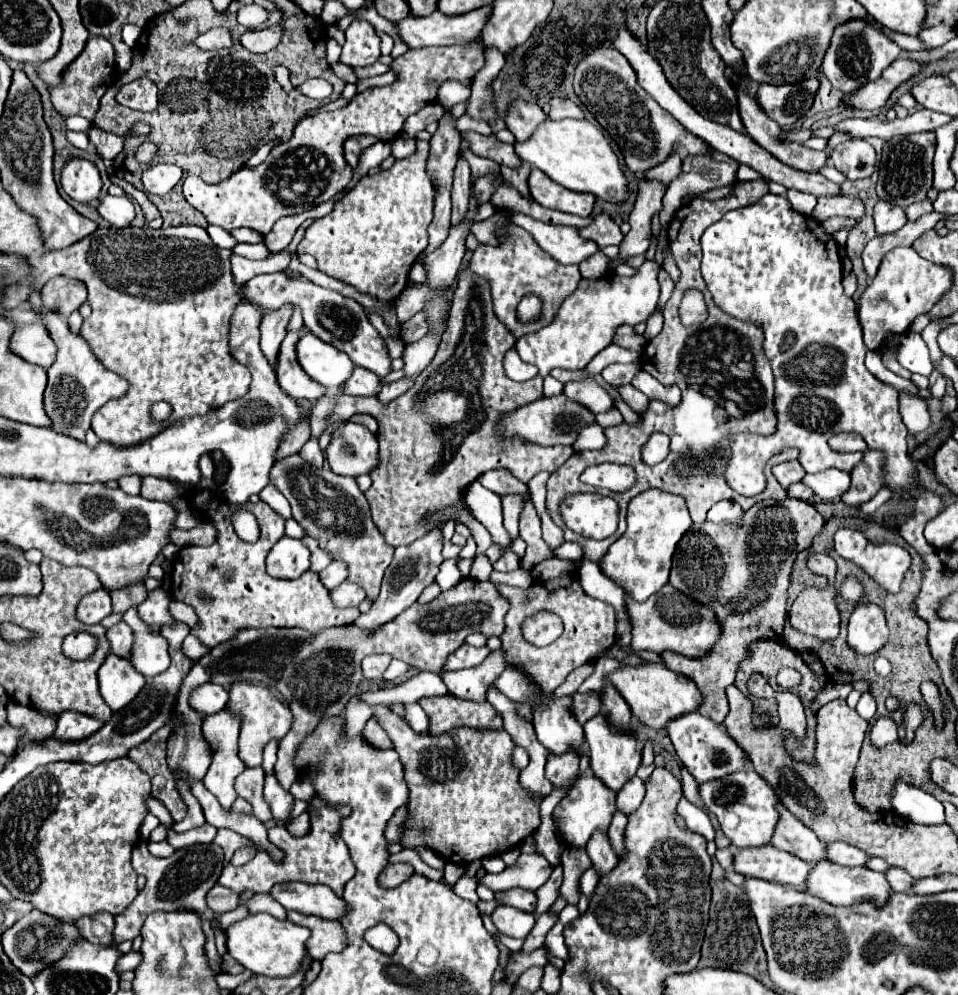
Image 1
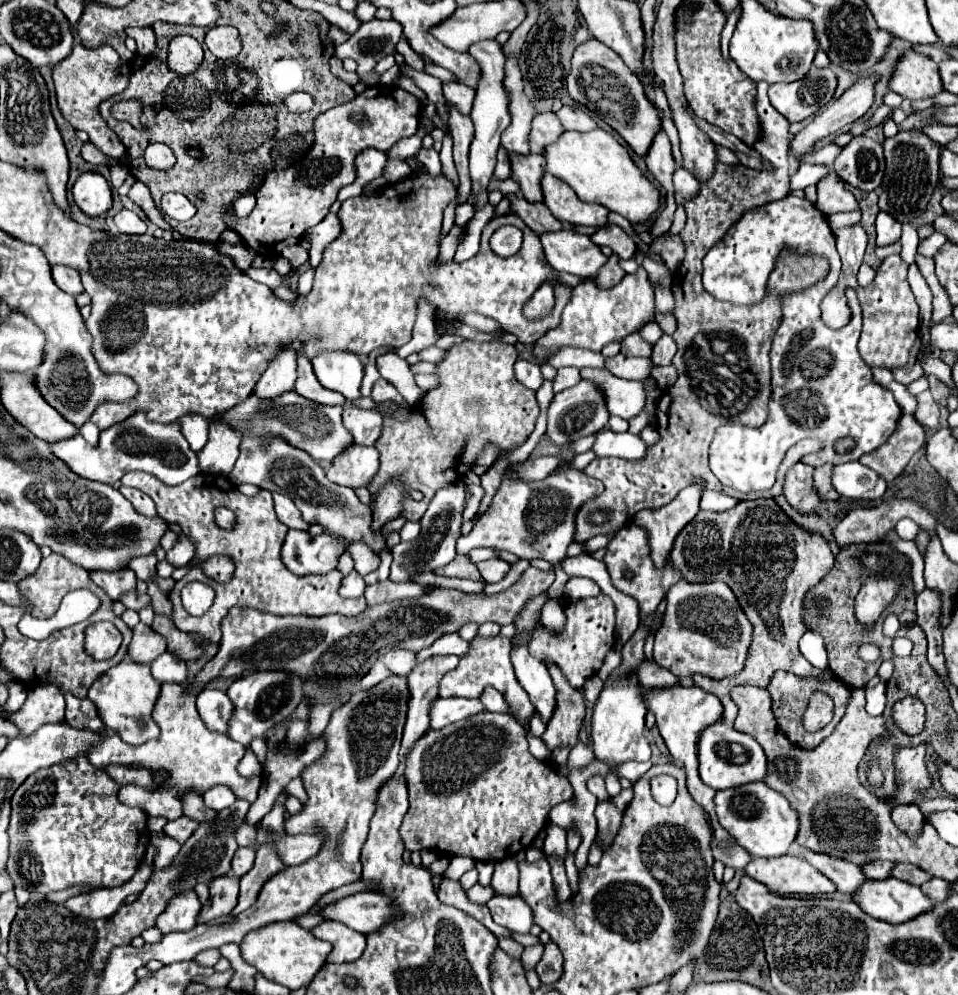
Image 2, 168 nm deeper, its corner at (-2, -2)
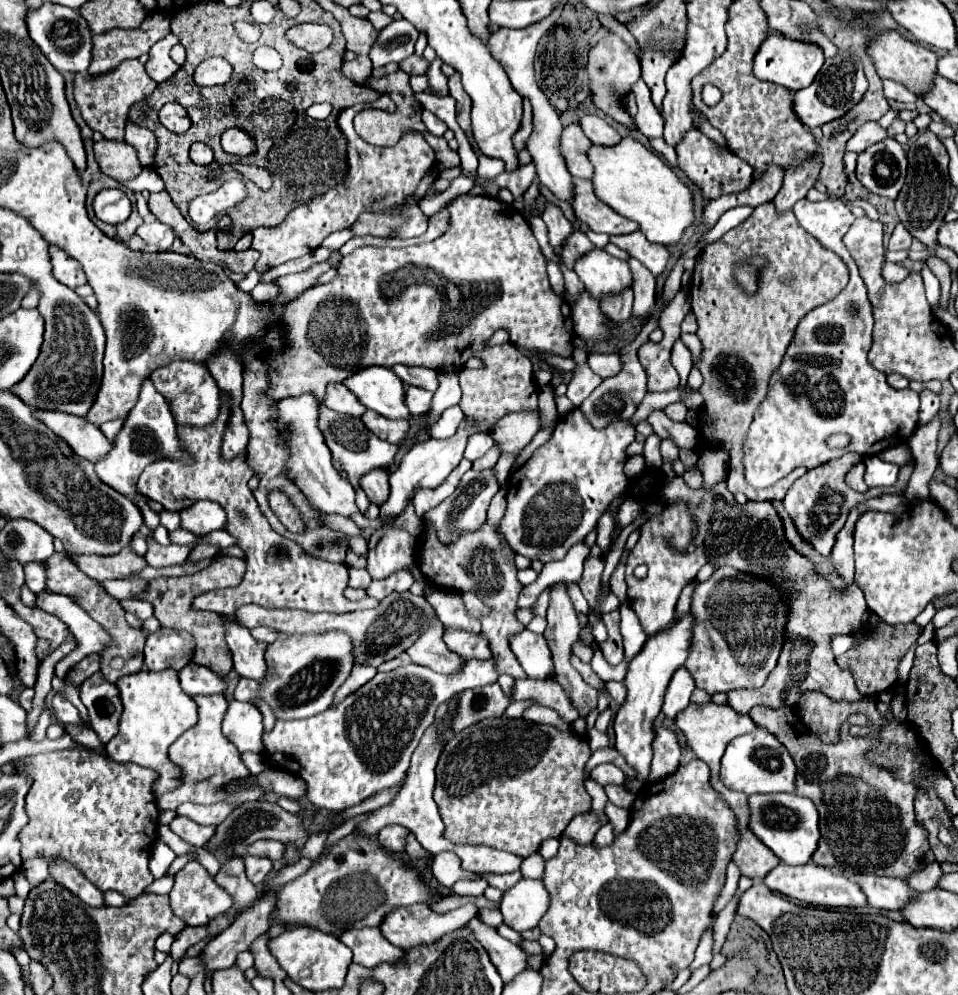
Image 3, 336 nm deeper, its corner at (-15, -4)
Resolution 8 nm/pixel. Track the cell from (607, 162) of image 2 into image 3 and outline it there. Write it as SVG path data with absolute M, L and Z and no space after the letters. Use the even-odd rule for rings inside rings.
M632 137L620 139L616 147L590 147L588 159L594 167L592 185L596 197L618 211L622 217L640 225L640 231L648 241L660 245L678 243L682 231L692 225L692 191L680 181L680 177L652 151Z

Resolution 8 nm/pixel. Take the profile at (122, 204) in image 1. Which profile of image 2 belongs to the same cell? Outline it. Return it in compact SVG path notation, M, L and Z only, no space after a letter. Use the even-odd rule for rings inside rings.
M121 209L113 221L119 227L119 231L125 235L143 235L147 231L147 223L129 209Z

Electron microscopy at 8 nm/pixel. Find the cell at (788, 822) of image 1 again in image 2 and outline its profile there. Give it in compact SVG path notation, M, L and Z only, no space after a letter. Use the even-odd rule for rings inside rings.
M803 851L803 857L817 869L821 871L825 877L829 877L837 889L845 895L853 895L865 881L865 873L861 871L859 865L851 865L847 861L839 861L835 857L823 857L823 855L817 855L817 853L811 853L811 851Z

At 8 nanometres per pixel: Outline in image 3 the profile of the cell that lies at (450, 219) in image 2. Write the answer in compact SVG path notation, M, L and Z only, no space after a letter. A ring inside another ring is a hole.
M436 57L430 63L430 71L428 71L428 79L430 79L430 91L438 97L446 97L448 95L448 79L444 77L444 73L440 71L442 61Z

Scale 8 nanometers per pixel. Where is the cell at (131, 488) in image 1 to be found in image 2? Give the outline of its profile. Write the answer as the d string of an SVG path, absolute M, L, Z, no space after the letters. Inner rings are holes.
M119 487L119 491L133 503L135 511L137 513L143 513L145 517L157 517L157 511L155 511L155 503L139 489L129 489L129 487Z

